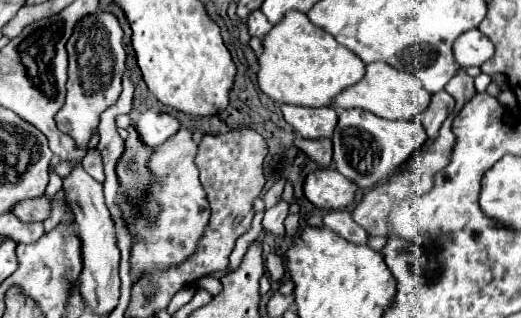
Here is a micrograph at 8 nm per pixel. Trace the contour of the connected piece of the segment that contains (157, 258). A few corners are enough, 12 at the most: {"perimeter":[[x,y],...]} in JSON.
{"perimeter":[[188,129],[156,147],[152,197],[162,211],[152,227],[126,195],[140,237],[134,277],[180,265],[208,223],[206,193]]}

